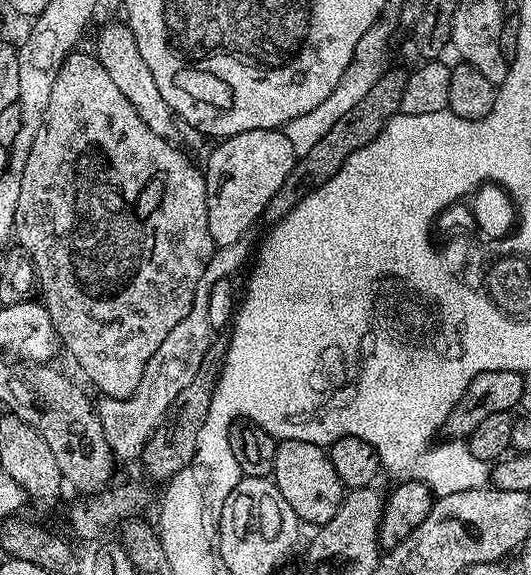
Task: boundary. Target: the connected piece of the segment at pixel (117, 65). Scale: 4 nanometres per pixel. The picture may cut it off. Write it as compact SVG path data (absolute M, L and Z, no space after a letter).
M115 22L104 23L107 25L100 30L99 37L95 40L95 48L93 47L93 55L97 57L101 66L105 66L105 70L109 70L109 78L113 78L115 85L121 89L121 94L129 98L129 103L133 105L133 110L137 110L141 122L145 122L145 126L149 126L153 134L161 134L168 138L174 137L177 132L177 117L172 112L169 102L161 98L161 90L157 90L157 81L154 80L153 73L149 70L149 66L145 66L145 58L141 58L141 50L137 50L137 38L133 38L133 30L126 22L111 23Z

